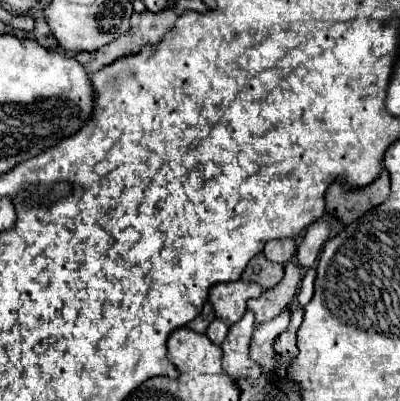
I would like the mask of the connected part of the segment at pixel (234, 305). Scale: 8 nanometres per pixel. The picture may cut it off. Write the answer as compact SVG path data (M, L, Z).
M224 282L224 284L214 284L210 288L208 302L212 304L212 310L216 318L220 318L224 324L232 326L236 324L244 312L246 312L246 302L250 298L256 298L262 292L262 288L254 282Z

